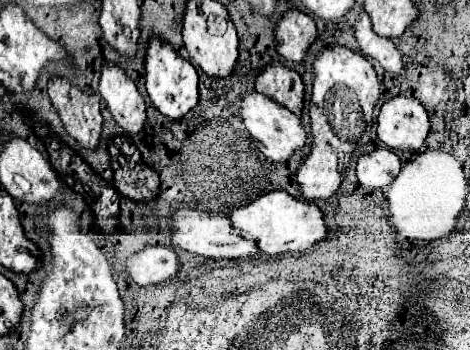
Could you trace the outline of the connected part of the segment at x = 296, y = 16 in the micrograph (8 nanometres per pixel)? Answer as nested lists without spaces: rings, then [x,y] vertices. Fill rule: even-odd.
[[[295,9],[287,11],[275,27],[277,53],[291,63],[301,63],[307,57],[307,51],[315,43],[315,39],[317,25],[313,17]]]

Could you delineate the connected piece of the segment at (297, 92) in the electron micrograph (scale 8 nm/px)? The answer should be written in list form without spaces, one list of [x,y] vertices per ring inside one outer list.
[[[281,63],[269,65],[257,77],[255,91],[259,91],[261,95],[267,95],[271,99],[277,99],[277,103],[283,103],[283,107],[287,107],[297,117],[301,117],[305,85],[297,71],[281,65]]]

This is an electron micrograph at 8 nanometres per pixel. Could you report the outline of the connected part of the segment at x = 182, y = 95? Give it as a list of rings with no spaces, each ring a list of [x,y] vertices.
[[[153,39],[149,43],[149,51],[145,57],[145,71],[147,71],[147,93],[155,105],[155,109],[171,121],[183,119],[197,103],[199,103],[199,75],[197,69],[181,59],[173,47]]]

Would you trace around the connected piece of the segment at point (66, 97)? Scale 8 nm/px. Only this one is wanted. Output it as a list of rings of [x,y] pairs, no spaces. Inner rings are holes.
[[[63,79],[49,83],[49,97],[59,113],[67,133],[85,149],[95,151],[101,141],[103,117],[99,111],[99,95],[83,93]]]

